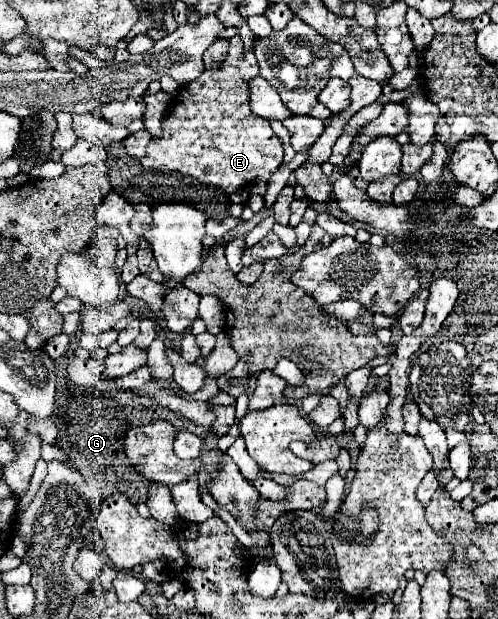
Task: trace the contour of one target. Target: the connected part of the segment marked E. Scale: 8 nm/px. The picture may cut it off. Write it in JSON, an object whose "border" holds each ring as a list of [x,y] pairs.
{"border":[[[240,35],[232,37],[230,49],[226,53],[226,61],[220,71],[204,71],[196,81],[180,87],[174,93],[172,113],[162,121],[162,137],[148,143],[142,165],[162,173],[180,173],[186,177],[194,177],[202,183],[216,185],[226,193],[234,193],[256,179],[270,181],[274,171],[282,163],[284,147],[282,141],[274,135],[270,123],[254,115],[250,109],[250,93],[248,93],[250,79],[258,75],[260,75],[260,67],[254,55],[254,45],[248,51],[244,51],[242,37]]]}

